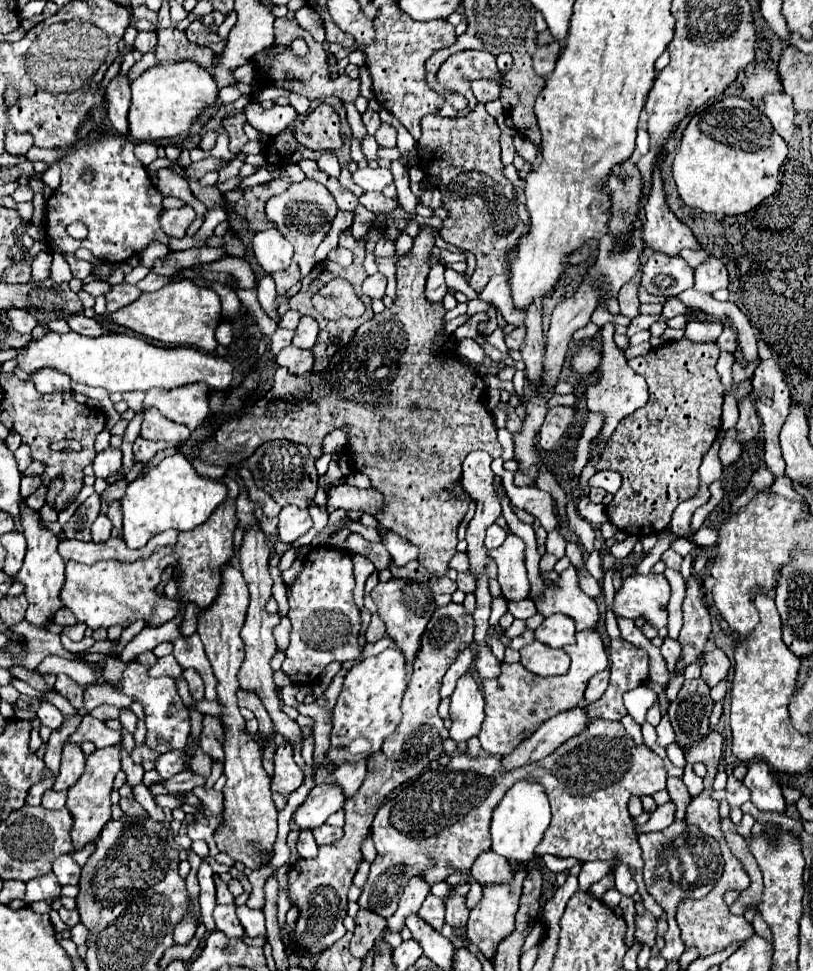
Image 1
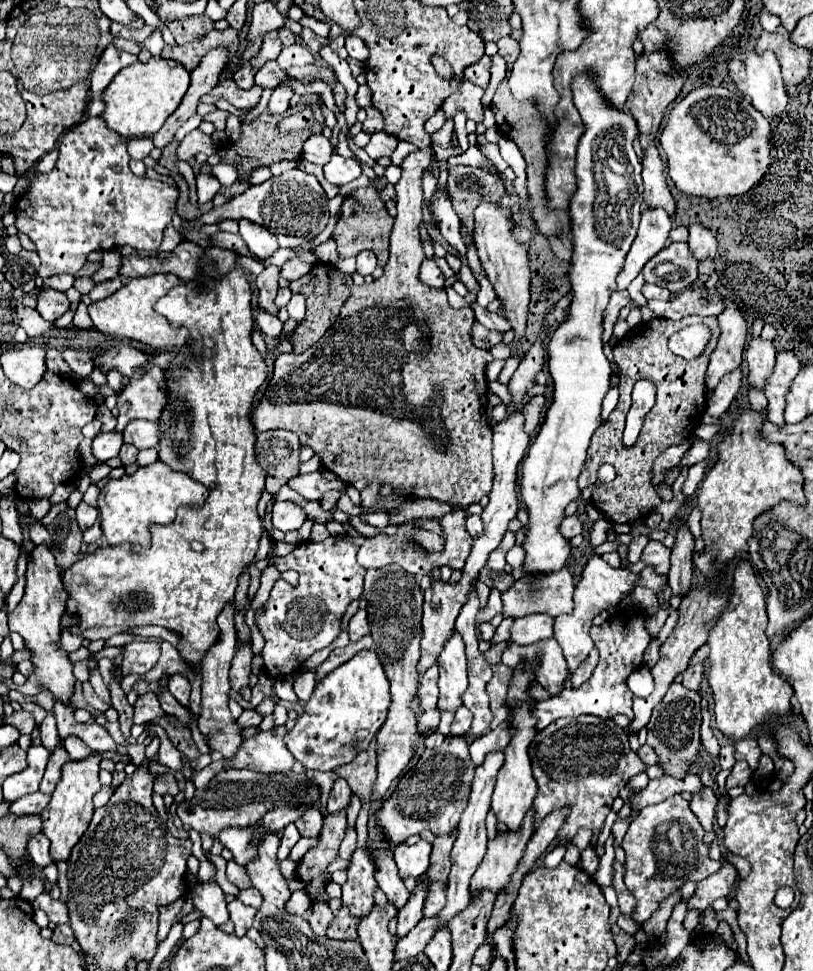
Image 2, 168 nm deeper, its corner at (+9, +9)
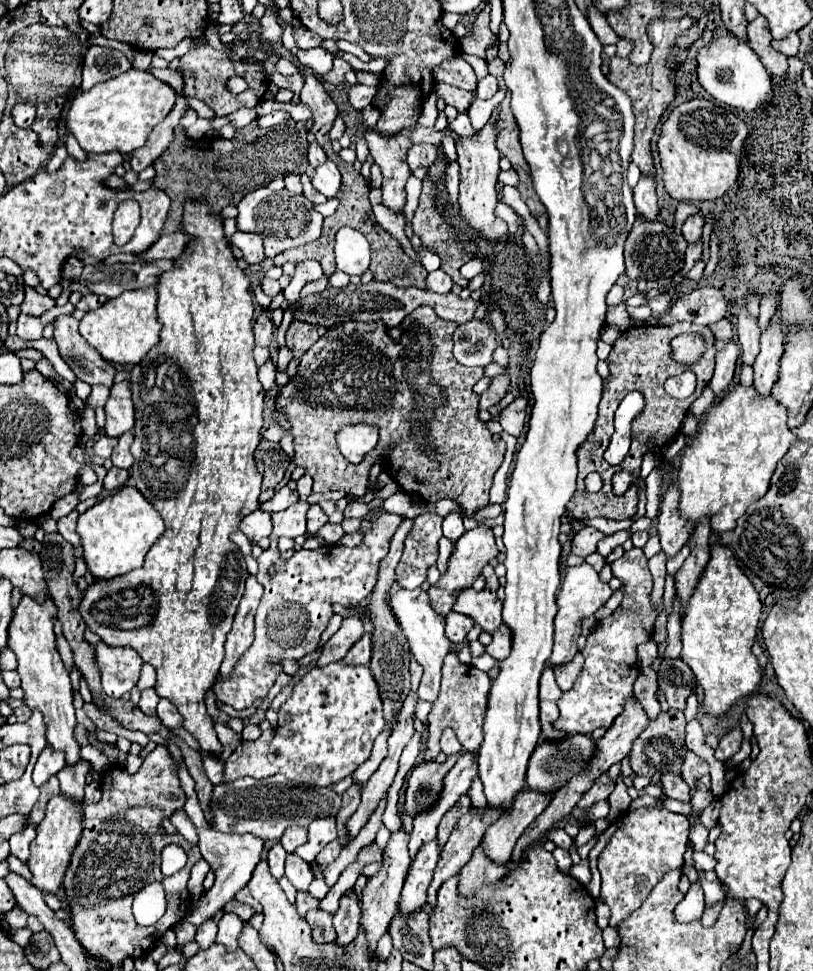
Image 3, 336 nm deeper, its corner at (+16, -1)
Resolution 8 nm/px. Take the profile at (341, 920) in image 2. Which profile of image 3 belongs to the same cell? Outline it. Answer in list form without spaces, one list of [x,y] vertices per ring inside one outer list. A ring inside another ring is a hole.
[[[316,908],[316,910],[310,910],[306,914],[306,922],[310,924],[314,940],[318,944],[326,944],[326,942],[336,940],[336,932],[334,932],[334,926],[332,926],[332,914]]]

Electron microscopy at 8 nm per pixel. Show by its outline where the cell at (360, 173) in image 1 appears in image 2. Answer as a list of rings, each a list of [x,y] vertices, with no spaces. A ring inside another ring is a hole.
[[[333,154],[329,164],[323,166],[323,170],[325,170],[325,178],[337,186],[343,186],[363,174],[361,162],[357,158],[345,158],[339,154]]]

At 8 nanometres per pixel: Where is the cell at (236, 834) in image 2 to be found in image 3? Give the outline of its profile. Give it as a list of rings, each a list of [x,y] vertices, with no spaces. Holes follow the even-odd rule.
[[[166,740],[166,746],[168,746],[168,752],[170,752],[170,756],[174,758],[174,762],[176,762],[176,764],[180,762],[180,764],[178,764],[178,774],[180,774],[182,788],[184,788],[186,794],[188,794],[188,800],[186,800],[184,810],[186,810],[188,818],[192,820],[192,824],[196,826],[196,832],[198,832],[198,848],[200,848],[200,852],[202,852],[202,858],[210,864],[210,870],[212,870],[214,876],[216,876],[214,886],[204,892],[204,896],[194,904],[194,908],[192,908],[190,914],[186,916],[186,920],[198,928],[202,922],[206,922],[208,918],[212,918],[218,910],[222,910],[224,904],[230,902],[230,900],[234,898],[234,894],[236,894],[238,890],[242,890],[242,888],[250,882],[252,870],[254,870],[254,866],[256,866],[256,864],[260,862],[260,858],[262,858],[264,840],[262,840],[262,838],[256,838],[256,836],[252,836],[252,834],[242,834],[242,836],[240,836],[240,834],[224,834],[224,832],[218,832],[218,830],[210,828],[208,822],[206,822],[206,818],[204,818],[204,812],[202,812],[202,808],[200,808],[200,804],[198,804],[198,798],[196,798],[196,792],[194,792],[194,782],[192,782],[192,778],[190,778],[186,766],[184,766],[180,748],[178,748],[174,742],[168,742],[168,740]]]

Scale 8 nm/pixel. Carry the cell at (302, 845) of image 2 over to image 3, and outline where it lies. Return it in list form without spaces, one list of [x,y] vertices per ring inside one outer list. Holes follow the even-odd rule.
[[[318,818],[308,826],[308,840],[306,844],[298,846],[296,854],[306,860],[308,864],[312,864],[318,856],[318,852],[332,840],[336,840],[336,820],[334,818]]]

